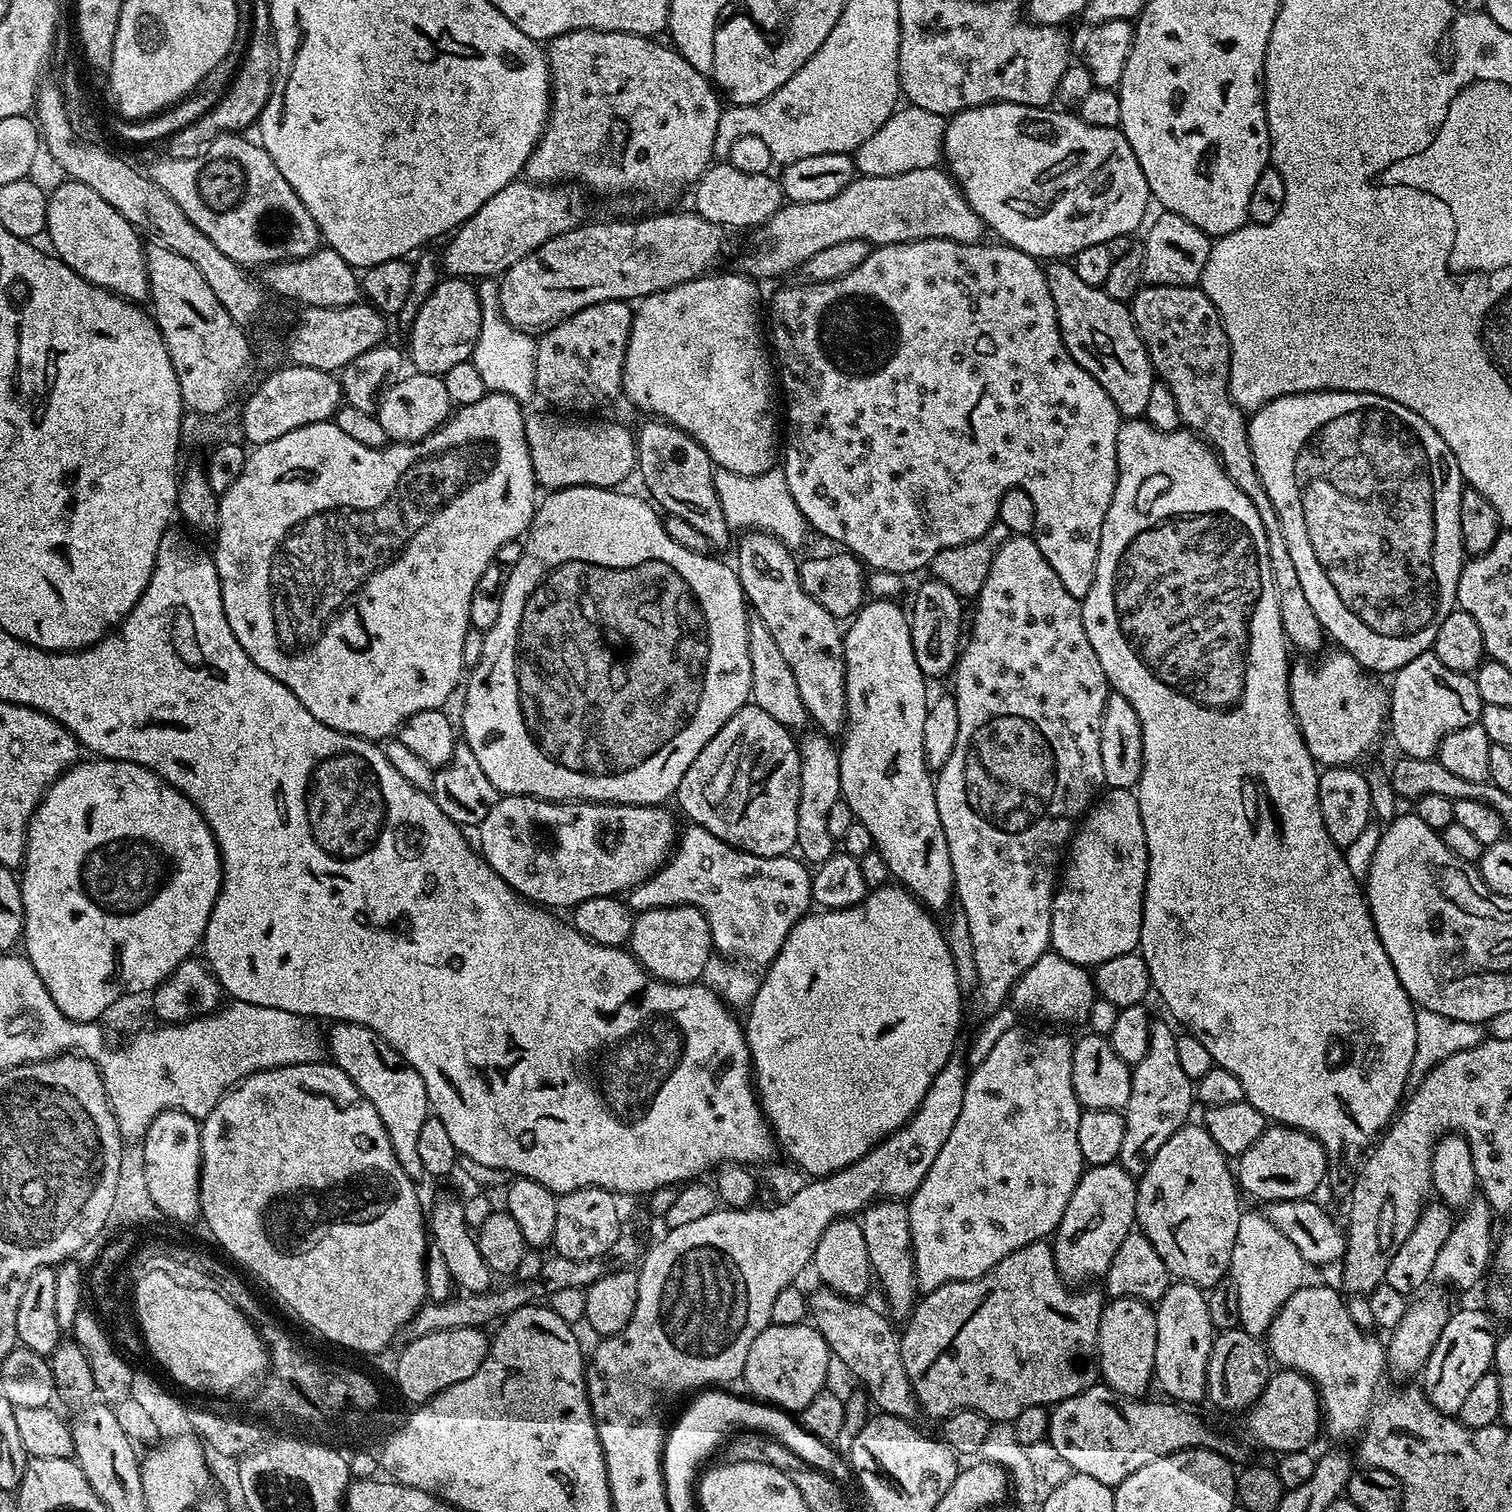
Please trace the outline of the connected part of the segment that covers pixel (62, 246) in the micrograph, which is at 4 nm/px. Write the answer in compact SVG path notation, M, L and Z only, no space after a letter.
M61 179L61 184L53 192L47 193L46 237L52 243L51 251L61 262L70 266L86 282L104 288L123 300L144 302L148 295L148 267L144 250L145 241L141 233L132 227L130 221L122 218L110 202L106 202L77 180Z

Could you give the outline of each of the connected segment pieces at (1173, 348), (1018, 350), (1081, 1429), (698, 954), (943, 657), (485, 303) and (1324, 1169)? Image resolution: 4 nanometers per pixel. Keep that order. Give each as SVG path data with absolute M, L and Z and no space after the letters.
M1149 284L1142 286L1130 302L1132 317L1136 323L1138 334L1146 346L1146 354L1152 363L1153 373L1158 377L1159 383L1167 384L1170 394L1174 394L1174 402L1178 406L1180 423L1189 432L1196 433L1217 456L1220 465L1226 470L1229 478L1239 486L1242 494L1250 498L1258 510L1258 518L1266 530L1266 550L1270 558L1270 574L1274 578L1274 590L1278 593L1278 614L1282 614L1282 630L1286 634L1289 645L1293 649L1301 648L1304 652L1325 651L1324 640L1326 633L1322 622L1318 622L1318 614L1306 599L1302 590L1302 582L1298 582L1298 570L1294 561L1290 559L1290 550L1286 546L1286 536L1282 534L1282 524L1278 522L1278 512L1270 502L1270 494L1266 494L1266 486L1262 486L1262 478L1258 478L1258 470L1254 466L1254 454L1250 450L1248 437L1249 417L1243 408L1235 404L1228 393L1228 379L1230 378L1230 342L1226 338L1226 330L1220 324L1220 315L1206 298L1206 294L1198 286L1162 286Z
M930 238L905 244L881 244L869 251L862 266L854 266L842 278L817 284L799 282L793 288L780 288L773 294L770 344L778 365L778 384L783 399L784 396L788 399L788 429L782 432L782 471L786 486L790 486L790 498L802 510L804 521L813 533L821 532L836 546L843 545L869 569L897 574L927 569L938 550L986 534L988 527L997 523L999 500L1012 488L1020 488L1034 502L1034 539L1038 550L1042 550L1062 586L1076 600L1083 601L1090 586L1094 586L1102 522L1106 522L1106 510L1110 510L1118 482L1118 430L1122 417L1104 387L1070 358L1062 342L1054 298L1050 298L1041 261L1006 243L988 243L963 244Z
M1093 1382L1086 1390L1074 1394L1074 1398L1066 1398L1051 1409L1047 1443L1052 1443L1056 1456L1064 1464L1069 1464L1075 1474L1086 1474L1103 1484L1113 1486L1121 1484L1134 1470L1142 1470L1142 1466L1150 1466L1150 1462L1158 1462L1158 1458L1166 1458L1175 1452L1183 1452L1186 1448L1210 1448L1220 1456L1227 1456L1233 1462L1239 1462L1244 1456L1244 1448L1236 1440L1227 1440L1224 1436L1216 1436L1216 1432L1198 1416L1196 1411L1189 1410L1175 1402L1164 1404L1143 1404L1145 1401L1130 1396L1120 1396L1103 1382Z
M666 906L637 912L632 918L632 929L627 942L634 959L642 965L656 980L665 980L668 984L695 984L701 979L708 960L713 959L712 935L710 926L694 906Z
M925 578L916 588L916 597L912 600L910 607L910 638L914 646L914 658L918 658L918 670L922 670L925 678L932 676L944 676L953 671L956 667L957 659L962 651L962 632L960 636L960 627L965 627L966 612L964 616L965 601L950 586L943 585L942 582Z
M484 278L479 281L476 293L480 299L480 308L484 311L482 314L482 330L478 334L478 342L472 351L471 362L478 370L478 375L482 377L482 382L486 382L488 392L501 392L510 398L527 402L536 392L536 383L534 382L534 362L536 361L536 340L529 336L527 332L518 330L510 326L504 317L500 315L500 285L495 279Z
M1277 1124L1265 1127L1258 1141L1237 1159L1236 1164L1239 1189L1263 1203L1309 1199L1316 1194L1316 1187L1325 1183L1328 1174L1327 1154L1312 1135Z

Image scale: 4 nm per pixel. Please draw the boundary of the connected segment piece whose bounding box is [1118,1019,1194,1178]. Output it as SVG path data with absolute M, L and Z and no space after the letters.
M1153 1019L1148 1025L1148 1049L1142 1062L1132 1068L1130 1098L1122 1110L1126 1134L1122 1137L1118 1162L1134 1178L1143 1176L1154 1154L1162 1150L1166 1138L1189 1123L1191 1116L1188 1115L1194 1105L1194 1081L1186 1078L1182 1071L1182 1062L1178 1062L1177 1033L1172 1032L1173 1025L1164 1020Z

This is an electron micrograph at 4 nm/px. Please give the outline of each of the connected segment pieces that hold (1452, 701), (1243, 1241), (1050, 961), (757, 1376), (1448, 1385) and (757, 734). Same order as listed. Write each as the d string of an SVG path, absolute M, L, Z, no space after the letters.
M1429 650L1410 658L1392 677L1388 720L1390 736L1410 758L1433 759L1439 753L1442 738L1462 726L1470 726L1480 719L1480 695L1475 679L1469 673L1455 672L1450 666L1442 666L1436 653Z
M1243 1211L1231 1252L1230 1279L1238 1289L1240 1328L1257 1338L1263 1337L1278 1310L1303 1287L1304 1259L1294 1244L1259 1211Z
M1047 951L1018 978L1018 982L1010 993L1011 1007L1016 1010L1025 1008L1044 1020L1057 1020L1060 1024L1072 1024L1075 1020L1087 1021L1088 1011L1094 1001L1098 999L1094 976L1083 964L1075 964L1062 958L1054 951Z
M765 1330L754 1338L750 1354L746 1354L743 1383L748 1383L747 1391L755 1399L774 1404L793 1414L798 1414L819 1393L825 1391L828 1380L828 1344L822 1334L815 1330Z
M1464 1308L1453 1311L1442 1328L1438 1342L1420 1374L1420 1386L1424 1389L1424 1396L1435 1409L1444 1415L1459 1415L1462 1403L1470 1394L1470 1389L1479 1378L1491 1369L1495 1361L1497 1337L1489 1329L1493 1319L1483 1309Z
M747 703L740 708L727 720L722 726L722 730L718 730L718 734L714 734L714 738L710 738L710 742L706 742L706 746L702 750L702 754L698 754L698 758L694 758L694 762L690 762L690 770L686 770L686 774L682 778L682 782L676 787L674 797L675 803L680 803L680 808L689 817L691 823L702 826L706 830L710 830L710 834L714 834L718 838L722 838L722 842L733 844L735 848L741 848L743 852L750 854L758 854L759 856L786 856L796 848L796 835L798 834L798 790L800 789L800 749L797 741L792 740L793 733L782 726L782 722L774 722L774 718L770 718L770 714L766 714L766 710L762 710L754 703Z

